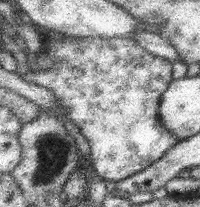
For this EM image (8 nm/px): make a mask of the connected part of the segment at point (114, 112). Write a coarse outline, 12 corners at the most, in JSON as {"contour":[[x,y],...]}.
{"contour":[[135,38],[51,39],[51,89],[110,184],[179,138],[173,62]]}

